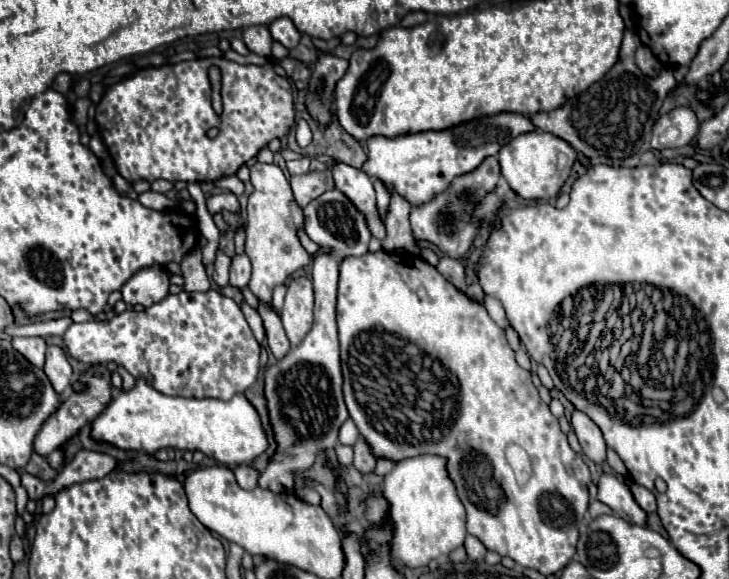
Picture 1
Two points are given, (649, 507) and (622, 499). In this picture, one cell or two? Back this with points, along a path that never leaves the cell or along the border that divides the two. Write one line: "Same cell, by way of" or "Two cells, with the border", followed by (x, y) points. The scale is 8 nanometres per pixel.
Two cells, with the border (630, 484), (631, 493), (637, 505), (647, 514)

